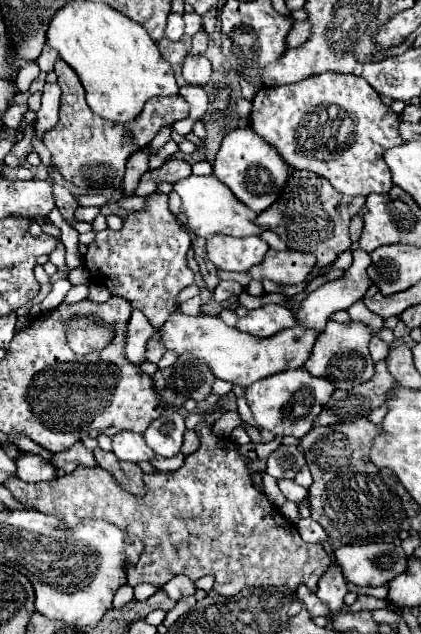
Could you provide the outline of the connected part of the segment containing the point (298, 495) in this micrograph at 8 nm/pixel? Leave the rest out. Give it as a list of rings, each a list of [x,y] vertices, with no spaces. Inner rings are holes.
[[[279,480],[277,484],[279,484],[279,488],[281,488],[281,492],[283,492],[283,496],[285,496],[287,500],[291,500],[291,502],[295,502],[295,504],[299,504],[299,502],[303,502],[303,500],[305,500],[305,496],[307,496],[307,490],[305,490],[303,486],[299,486],[299,484],[295,484],[293,480]]]

